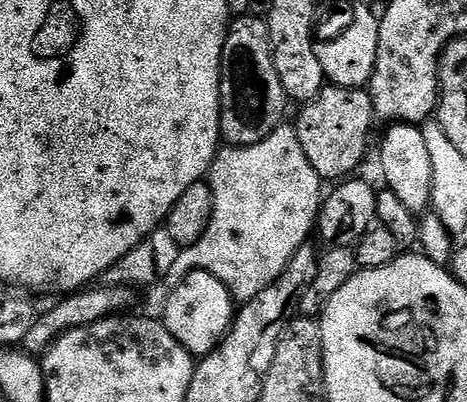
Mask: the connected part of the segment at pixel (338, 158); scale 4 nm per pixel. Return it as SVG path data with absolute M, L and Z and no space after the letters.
M329 84L313 101L303 106L300 118L294 121L298 143L310 159L310 167L318 171L325 182L339 182L348 179L364 161L364 152L368 149L368 136L372 133L372 96L367 88L347 89Z

